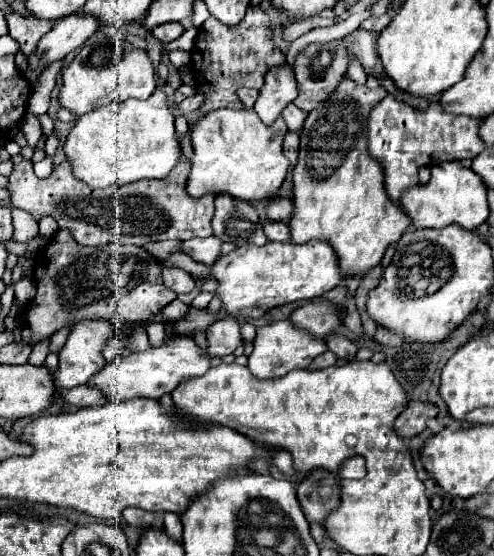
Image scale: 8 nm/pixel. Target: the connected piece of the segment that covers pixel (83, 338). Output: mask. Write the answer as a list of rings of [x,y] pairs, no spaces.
[[[79,321],[71,329],[67,343],[59,351],[59,367],[53,373],[53,381],[57,381],[59,389],[73,389],[85,385],[105,365],[103,349],[113,335],[115,335],[115,327],[109,321]]]

